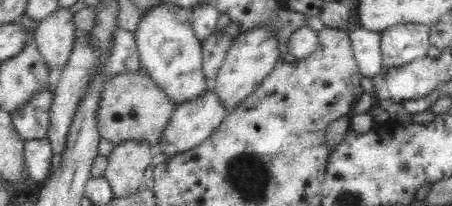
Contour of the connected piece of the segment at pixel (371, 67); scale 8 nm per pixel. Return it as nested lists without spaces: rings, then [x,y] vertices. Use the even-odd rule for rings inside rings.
[[[356,28],[349,32],[352,55],[359,67],[362,77],[372,79],[380,73],[382,52],[380,51],[380,32],[370,32],[364,28]]]

